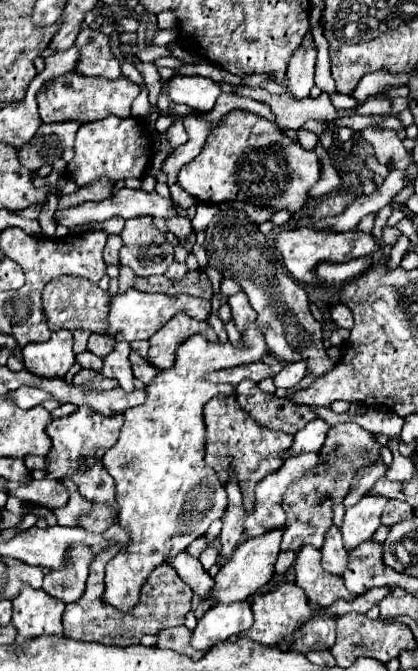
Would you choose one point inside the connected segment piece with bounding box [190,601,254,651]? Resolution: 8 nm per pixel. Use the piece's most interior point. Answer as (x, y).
(222, 621)

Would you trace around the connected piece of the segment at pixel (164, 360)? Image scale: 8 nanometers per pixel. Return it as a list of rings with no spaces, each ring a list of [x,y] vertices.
[[[186,313],[174,315],[160,331],[150,337],[150,351],[148,361],[158,369],[170,369],[176,361],[176,349],[192,335],[204,335],[206,341],[218,341],[216,333],[206,321],[190,319]]]

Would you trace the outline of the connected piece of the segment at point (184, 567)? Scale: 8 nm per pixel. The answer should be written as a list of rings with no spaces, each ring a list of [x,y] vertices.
[[[182,551],[174,559],[170,559],[170,565],[178,571],[180,579],[184,583],[188,583],[198,597],[202,597],[202,599],[210,597],[210,591],[214,587],[214,579],[204,571],[204,567],[200,565],[198,559],[194,559],[186,551]]]

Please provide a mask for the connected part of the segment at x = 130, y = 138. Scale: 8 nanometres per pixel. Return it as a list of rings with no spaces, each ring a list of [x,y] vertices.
[[[114,115],[84,123],[76,135],[74,143],[74,159],[66,165],[66,175],[78,185],[90,183],[94,177],[110,177],[114,181],[130,179],[130,177],[144,177],[152,159],[152,141],[148,131],[140,125],[138,119],[118,119]]]

